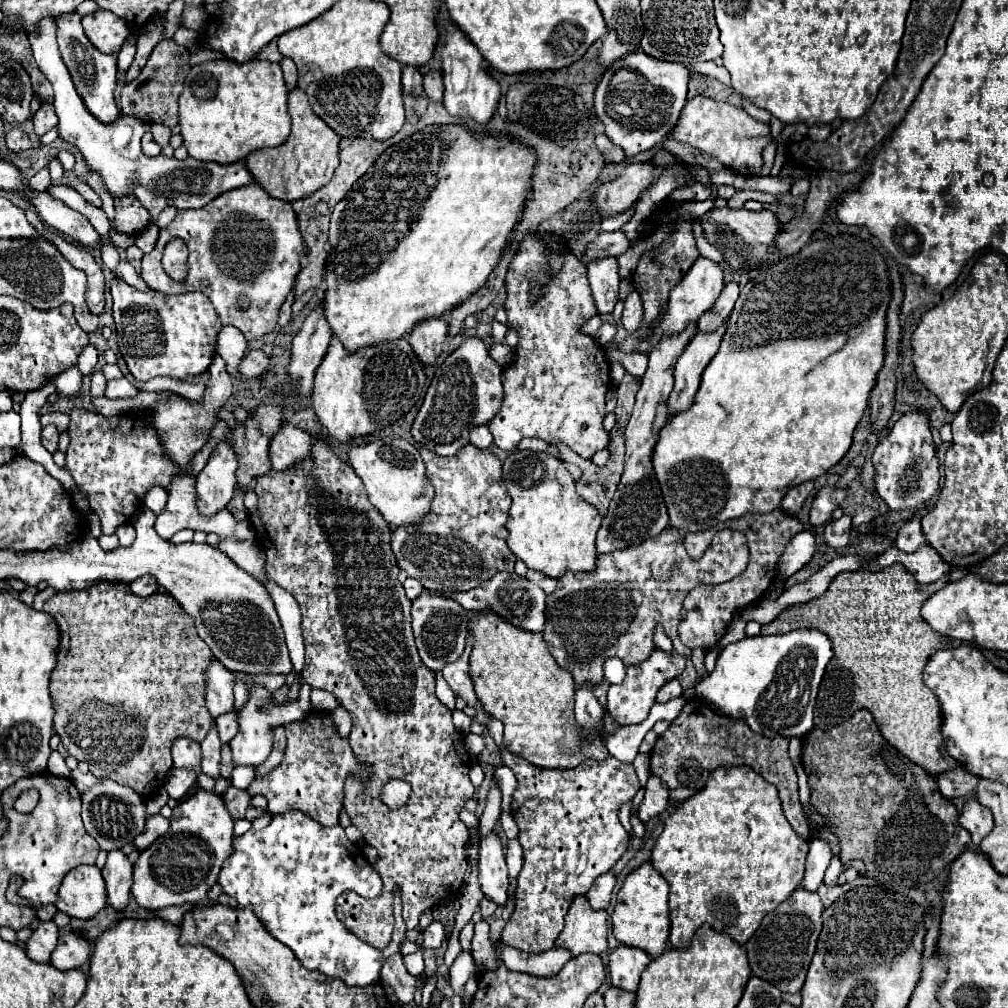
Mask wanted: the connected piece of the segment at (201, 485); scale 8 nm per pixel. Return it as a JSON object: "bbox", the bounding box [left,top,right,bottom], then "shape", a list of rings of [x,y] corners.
{"bbox":[196,445,236,517],"shape":[[[218,445],[206,467],[196,477],[196,507],[202,517],[214,517],[226,509],[236,489],[236,455],[228,445]]]}

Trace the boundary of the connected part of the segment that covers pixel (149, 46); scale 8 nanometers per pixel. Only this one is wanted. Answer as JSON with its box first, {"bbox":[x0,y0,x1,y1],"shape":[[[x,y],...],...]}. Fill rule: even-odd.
{"bbox":[124,21,164,83],"shape":[[[152,21],[152,25],[148,25],[148,29],[144,29],[144,33],[140,35],[138,39],[138,51],[136,51],[136,57],[130,65],[130,69],[126,71],[126,77],[124,77],[124,83],[130,83],[138,77],[138,73],[142,71],[142,67],[146,65],[152,49],[156,47],[156,43],[160,41],[160,35],[162,35],[162,29],[164,29],[164,21]]]}

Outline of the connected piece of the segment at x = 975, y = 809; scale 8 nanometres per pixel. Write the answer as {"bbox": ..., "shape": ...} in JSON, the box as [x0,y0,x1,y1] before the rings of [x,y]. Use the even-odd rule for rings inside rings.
{"bbox":[960,801,994,847],"shape":[[[968,801],[960,813],[960,825],[966,831],[970,831],[972,845],[978,847],[980,841],[992,831],[994,819],[992,819],[992,813],[984,805],[980,805],[978,801]]]}

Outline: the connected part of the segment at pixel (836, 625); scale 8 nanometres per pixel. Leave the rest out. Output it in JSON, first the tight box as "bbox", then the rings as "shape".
{"bbox":[760,565,971,777],"shape":[[[890,565],[878,573],[844,571],[834,577],[822,597],[786,607],[784,613],[760,629],[760,635],[778,635],[792,629],[818,629],[826,633],[834,645],[834,657],[818,691],[814,725],[828,729],[846,721],[858,709],[868,709],[884,739],[934,777],[960,763],[944,749],[938,699],[924,687],[922,669],[936,649],[971,645],[936,633],[920,615],[924,601],[942,589],[946,581],[948,575],[942,581],[920,585],[902,565]]]}

